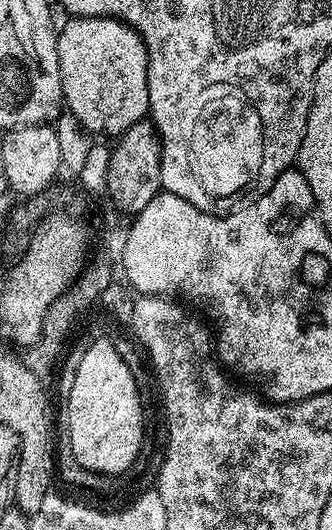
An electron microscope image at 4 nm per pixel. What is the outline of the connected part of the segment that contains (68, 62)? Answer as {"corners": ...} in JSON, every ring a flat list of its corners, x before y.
{"corners":[[70,17,69,23,57,34,57,59,59,60,59,72,61,73,61,96,68,113,78,118,83,128,93,136,99,134,113,134,120,136,131,128,131,124,146,121,149,112,149,97,147,96,147,48,139,36,139,32,132,30,128,24,118,18,75,18]]}

